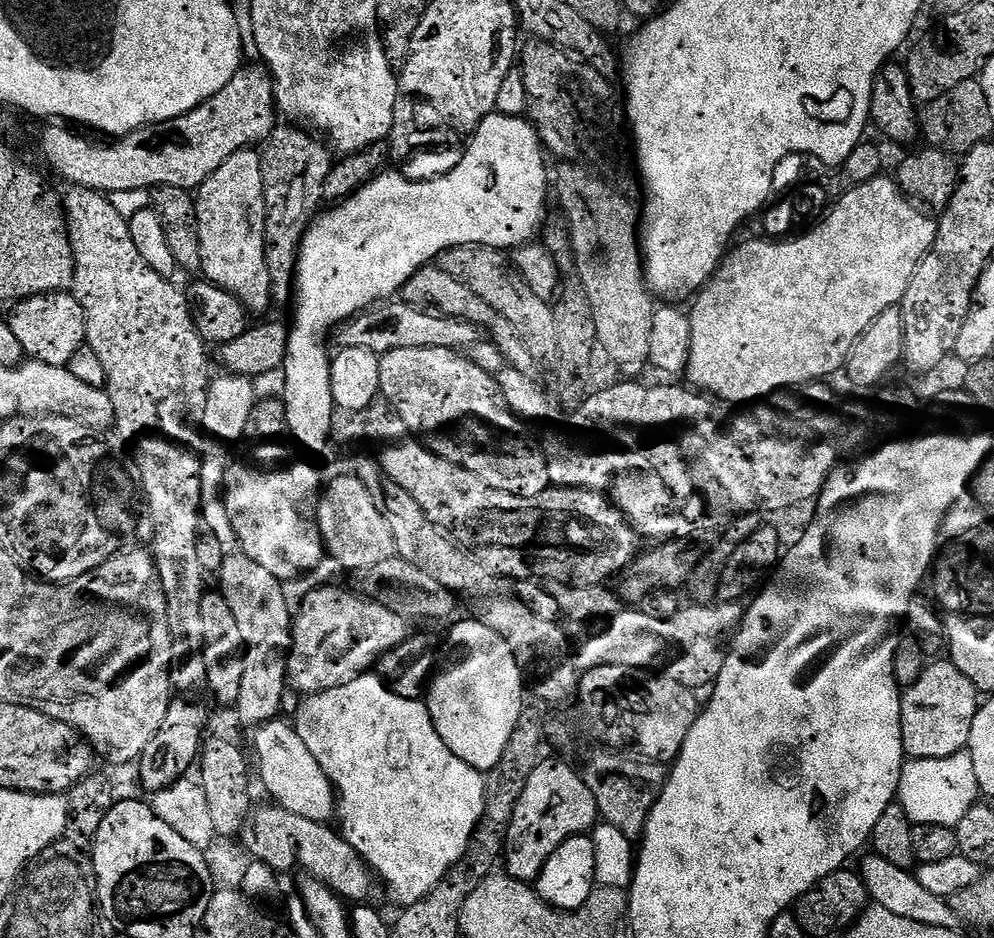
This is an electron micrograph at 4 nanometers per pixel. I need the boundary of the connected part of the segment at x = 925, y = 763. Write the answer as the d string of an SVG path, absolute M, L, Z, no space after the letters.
M967 751L937 760L908 760L900 771L900 803L913 825L946 824L954 826L977 803L978 789L974 766Z

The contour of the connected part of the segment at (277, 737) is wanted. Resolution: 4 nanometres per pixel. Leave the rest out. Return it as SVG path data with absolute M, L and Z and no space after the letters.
M277 718L261 724L252 736L252 752L254 772L264 783L264 788L273 796L279 807L290 810L290 814L298 814L298 818L306 818L310 822L328 824L338 812L338 793L332 787L326 770L318 764L318 758L310 752L306 742L298 738L295 727L284 718Z

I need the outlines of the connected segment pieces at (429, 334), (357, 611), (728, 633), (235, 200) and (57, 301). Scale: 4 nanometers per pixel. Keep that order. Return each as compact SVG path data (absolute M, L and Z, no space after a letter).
M400 298L377 302L364 308L356 316L344 321L334 332L334 344L337 349L361 348L381 354L390 350L410 350L411 348L467 350L473 348L481 339L480 329L470 322L450 316L437 316L430 311L423 312L404 303Z
M316 588L294 612L288 683L304 696L334 690L371 673L380 659L410 635L409 621L386 606L344 588Z
M713 603L711 606L681 607L680 612L666 621L650 618L649 615L639 610L621 610L618 615L603 625L601 632L588 636L580 644L580 649L575 649L574 663L577 669L587 670L598 666L626 666L641 670L660 670L663 675L669 676L674 682L682 682L682 686L693 690L707 689L716 683L718 674L722 674L722 666L728 657L728 649L732 647L732 639L740 628L746 611L743 603L726 604Z
M242 148L238 154L230 154L210 178L195 193L196 217L198 218L198 242L202 246L200 272L203 279L217 284L222 290L234 294L249 313L264 312L273 307L270 270L266 266L264 249L264 187L262 186L262 162L259 151Z
M65 290L62 292L42 294L41 296L32 296L28 300L19 301L11 309L11 312L12 316L9 315L7 317L8 325L10 326L10 330L14 330L18 342L22 342L22 350L28 360L37 360L46 366L67 368L70 358L74 358L75 352L78 351L78 346L82 346L87 341L86 314L71 291Z

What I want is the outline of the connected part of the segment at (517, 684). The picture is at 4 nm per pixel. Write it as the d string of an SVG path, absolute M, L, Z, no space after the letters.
M471 618L457 619L448 632L448 644L452 647L452 657L448 665L435 673L426 693L428 713L434 722L434 730L438 730L438 738L446 742L446 746L466 762L474 770L488 774L502 762L502 754L510 746L510 738L518 726L520 717L525 715L524 696L526 685L520 672L518 662L514 662L514 654L510 654L510 646L490 630L490 626L482 626L482 622Z

